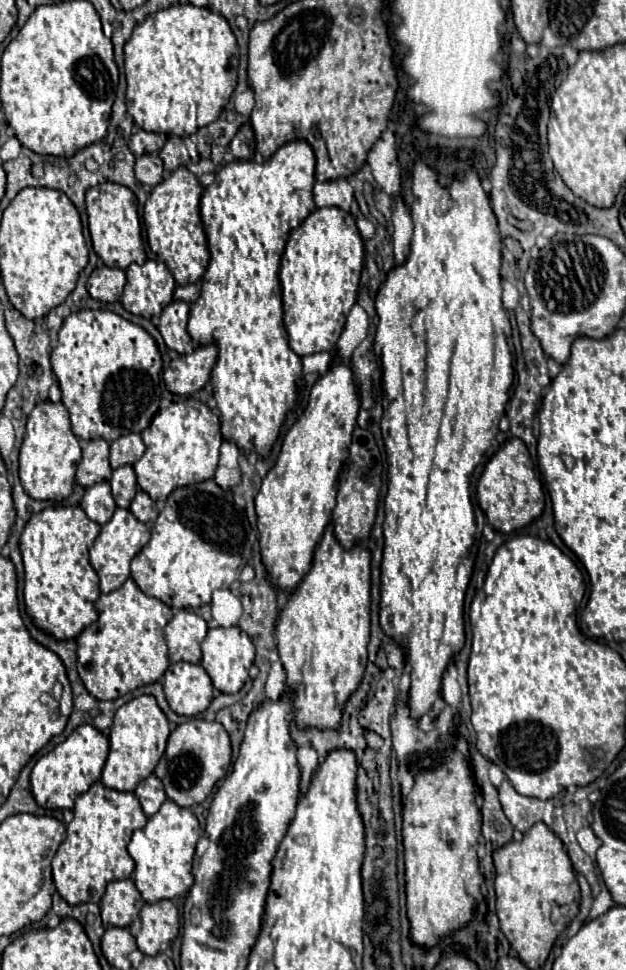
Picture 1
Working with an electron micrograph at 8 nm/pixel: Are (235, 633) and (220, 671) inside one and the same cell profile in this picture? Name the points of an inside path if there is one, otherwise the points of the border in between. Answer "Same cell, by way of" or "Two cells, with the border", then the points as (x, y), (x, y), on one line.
Same cell, by way of (216, 666)

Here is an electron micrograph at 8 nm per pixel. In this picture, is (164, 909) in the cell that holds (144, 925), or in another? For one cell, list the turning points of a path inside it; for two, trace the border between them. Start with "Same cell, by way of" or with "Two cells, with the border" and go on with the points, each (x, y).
Same cell, by way of (146, 919)

